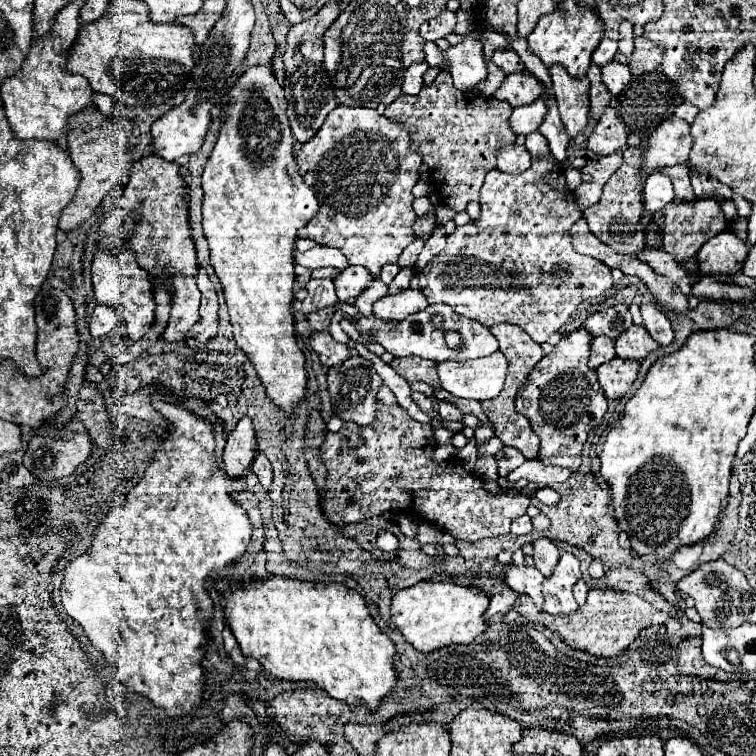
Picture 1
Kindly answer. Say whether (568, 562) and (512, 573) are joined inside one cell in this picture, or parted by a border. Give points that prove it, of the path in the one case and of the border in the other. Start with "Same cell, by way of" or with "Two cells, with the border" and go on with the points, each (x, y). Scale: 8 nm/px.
Two cells, with the border (544, 611), (545, 597), (543, 596), (542, 587), (545, 578)

